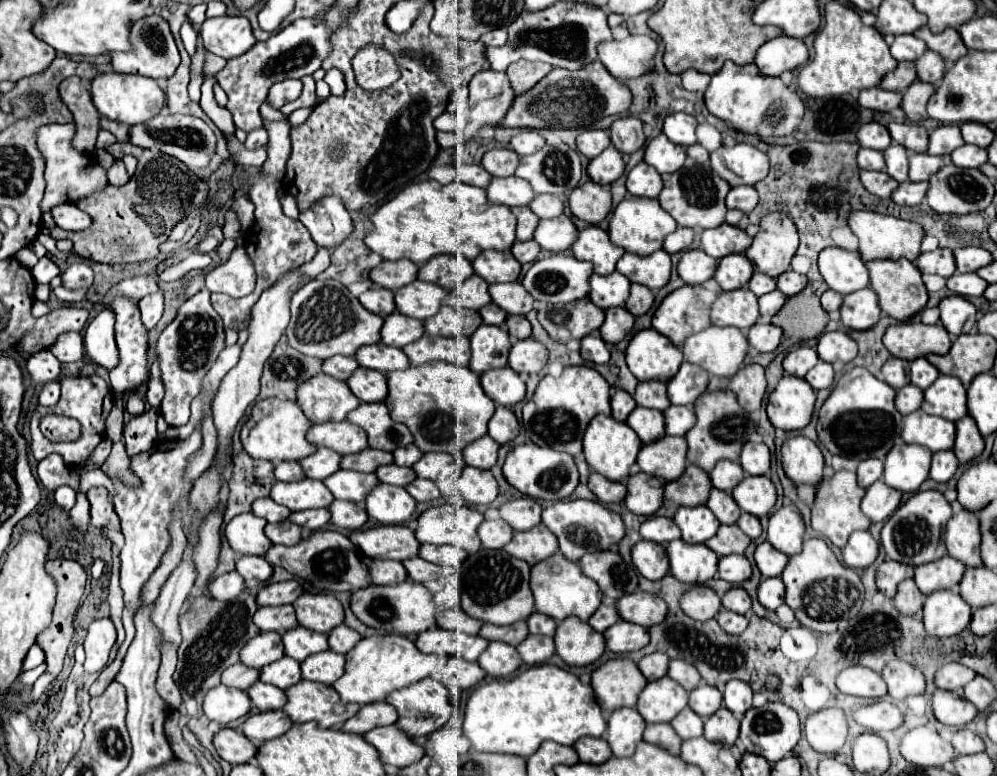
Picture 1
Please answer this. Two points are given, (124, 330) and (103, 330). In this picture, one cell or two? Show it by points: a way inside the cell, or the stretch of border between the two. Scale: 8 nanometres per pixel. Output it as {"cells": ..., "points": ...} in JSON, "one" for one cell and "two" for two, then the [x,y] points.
{"cells":"two","points":[[109,372],[112,372],[119,365],[120,362],[119,351],[116,345],[114,335],[115,312],[113,312],[113,310]]}

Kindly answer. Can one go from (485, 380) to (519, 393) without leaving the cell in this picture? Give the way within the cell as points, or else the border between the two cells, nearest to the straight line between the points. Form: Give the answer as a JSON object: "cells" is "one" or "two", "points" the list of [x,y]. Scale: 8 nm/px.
{"cells":"one","points":[[505,395]]}

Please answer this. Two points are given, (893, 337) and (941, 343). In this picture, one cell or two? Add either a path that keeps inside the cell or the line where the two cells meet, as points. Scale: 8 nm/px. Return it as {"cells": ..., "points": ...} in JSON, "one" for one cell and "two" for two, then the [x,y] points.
{"cells":"one","points":[[923,346]]}

